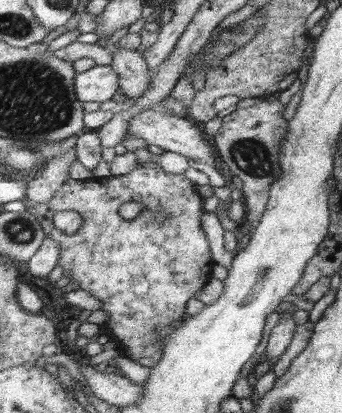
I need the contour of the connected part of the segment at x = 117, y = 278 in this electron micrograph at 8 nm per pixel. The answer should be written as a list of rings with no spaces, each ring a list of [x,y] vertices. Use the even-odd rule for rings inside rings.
[[[156,163],[150,164],[141,164],[134,172],[130,174],[125,174],[124,176],[109,176],[102,178],[89,178],[82,180],[74,180],[69,178],[65,181],[64,186],[55,194],[55,197],[52,198],[50,202],[46,204],[40,204],[39,202],[32,202],[29,198],[23,200],[23,203],[26,204],[28,211],[30,211],[37,219],[38,222],[43,226],[44,232],[47,237],[53,238],[59,242],[61,248],[61,257],[59,265],[62,266],[64,274],[69,274],[71,277],[70,282],[77,282],[79,288],[85,291],[88,291],[98,297],[102,302],[102,307],[100,309],[106,310],[109,312],[109,319],[104,322],[104,327],[106,329],[106,334],[103,339],[107,339],[109,336],[116,342],[116,344],[122,344],[120,350],[124,350],[128,358],[139,362],[147,367],[156,366],[165,356],[165,340],[180,326],[187,318],[187,304],[192,300],[192,298],[197,296],[197,292],[200,292],[204,286],[208,284],[208,281],[212,278],[212,267],[215,263],[212,261],[212,252],[210,252],[210,242],[206,238],[204,233],[204,228],[202,228],[202,212],[204,211],[204,197],[200,196],[196,192],[196,188],[186,176],[183,174],[174,175],[168,172],[165,172],[160,166]],[[124,202],[140,202],[143,204],[142,211],[131,221],[126,221],[120,214],[120,206]],[[62,210],[74,210],[79,212],[84,218],[84,222],[80,227],[80,230],[76,234],[66,234],[62,232],[54,222],[54,216],[58,214],[58,211]]]

